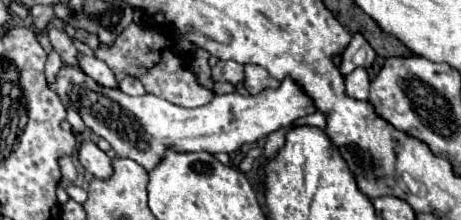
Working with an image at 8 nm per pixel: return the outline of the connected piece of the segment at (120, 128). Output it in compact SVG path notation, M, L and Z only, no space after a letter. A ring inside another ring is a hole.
M63 65L55 81L47 85L53 93L59 95L65 107L69 107L69 103L75 107L77 103L85 127L107 139L117 157L133 159L147 171L151 171L161 161L165 149L207 151L211 155L233 153L245 143L255 143L281 127L289 127L299 117L315 113L313 101L289 77L277 89L267 89L259 95L245 97L241 93L215 95L211 103L197 109L173 105L167 99L151 93L131 97L121 89L107 89L87 77L87 73L83 73L77 65Z

